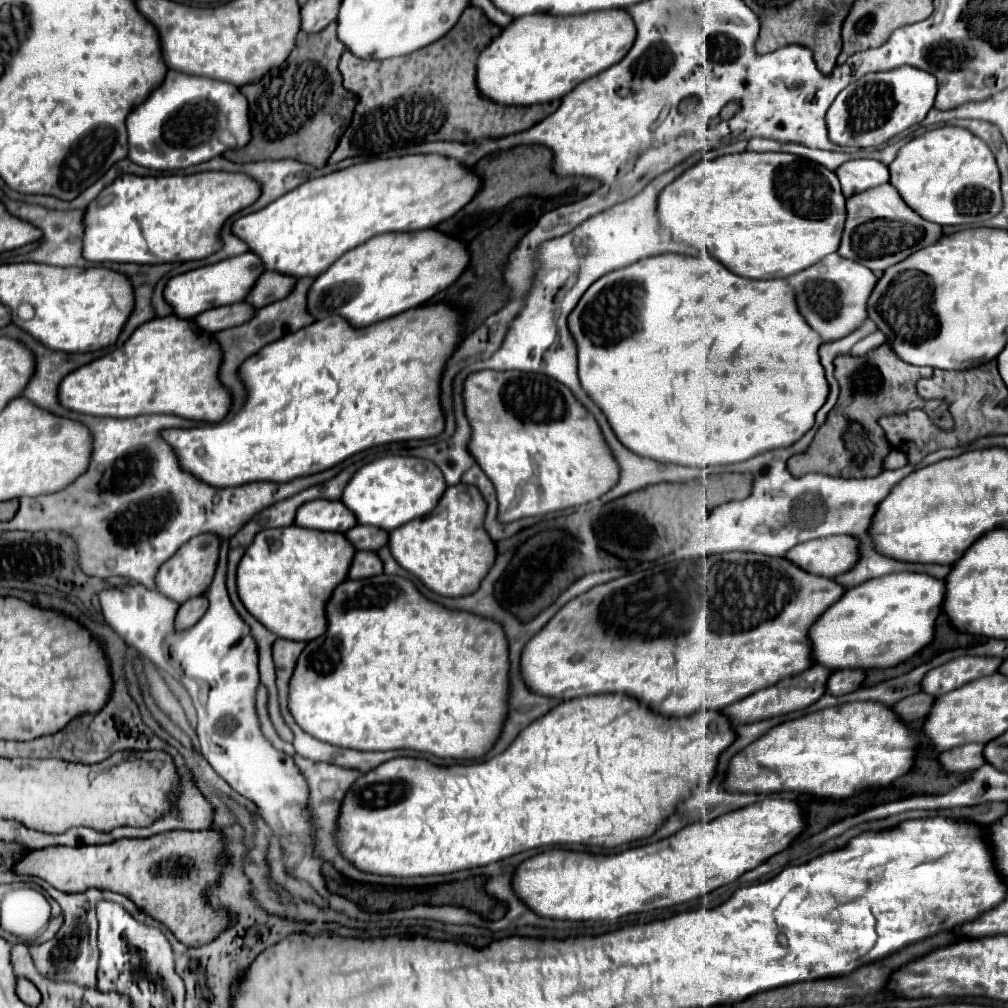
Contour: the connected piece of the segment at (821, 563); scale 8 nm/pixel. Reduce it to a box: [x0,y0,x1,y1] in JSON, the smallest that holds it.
[785,536,857,578]

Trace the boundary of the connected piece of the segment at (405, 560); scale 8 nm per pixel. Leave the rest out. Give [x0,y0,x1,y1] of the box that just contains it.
[387,484,497,598]

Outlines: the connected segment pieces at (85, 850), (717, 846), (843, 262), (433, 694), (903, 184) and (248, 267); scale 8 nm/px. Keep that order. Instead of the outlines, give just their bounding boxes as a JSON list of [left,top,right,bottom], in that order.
[[19,830,227,946],[513,798,804,920],[785,252,877,342],[289,574,509,760],[889,126,1001,224],[163,252,263,320]]

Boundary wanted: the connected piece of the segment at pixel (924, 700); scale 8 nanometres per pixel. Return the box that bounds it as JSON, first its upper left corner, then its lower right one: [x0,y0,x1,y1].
[893,692,933,722]

